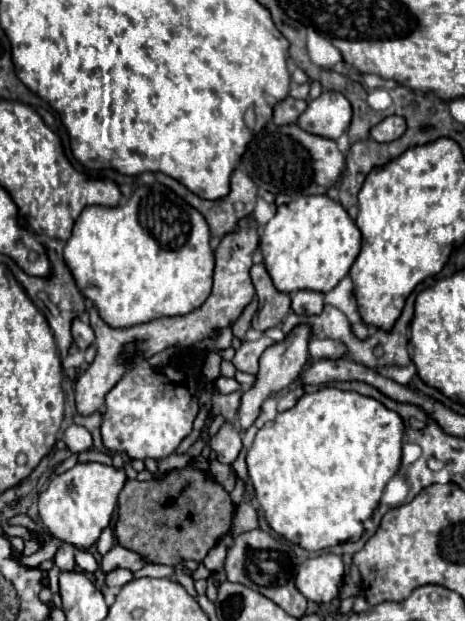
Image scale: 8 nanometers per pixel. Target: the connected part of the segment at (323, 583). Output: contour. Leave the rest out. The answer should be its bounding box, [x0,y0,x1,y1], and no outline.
[296,554,344,604]

